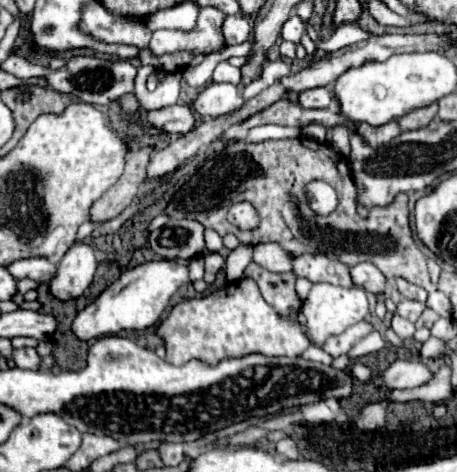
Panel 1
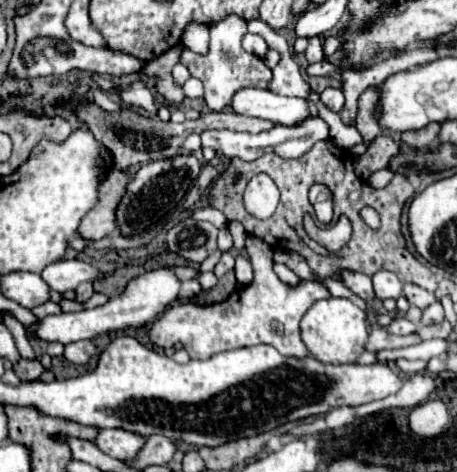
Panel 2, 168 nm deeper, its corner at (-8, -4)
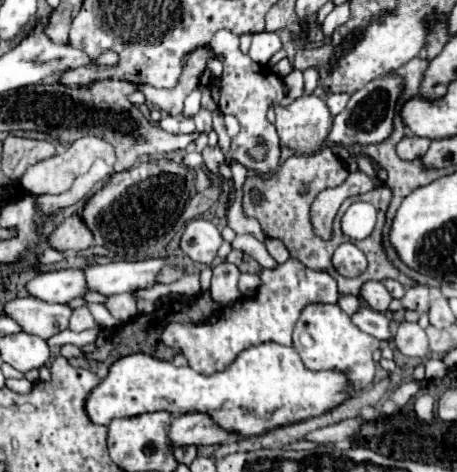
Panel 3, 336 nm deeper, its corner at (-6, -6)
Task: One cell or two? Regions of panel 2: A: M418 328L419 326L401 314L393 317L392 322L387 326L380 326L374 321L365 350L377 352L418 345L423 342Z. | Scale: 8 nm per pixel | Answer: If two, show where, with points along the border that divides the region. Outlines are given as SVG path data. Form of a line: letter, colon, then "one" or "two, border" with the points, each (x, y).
A: two, border (383, 326), (389, 333), (409, 334), (413, 331), (417, 332)

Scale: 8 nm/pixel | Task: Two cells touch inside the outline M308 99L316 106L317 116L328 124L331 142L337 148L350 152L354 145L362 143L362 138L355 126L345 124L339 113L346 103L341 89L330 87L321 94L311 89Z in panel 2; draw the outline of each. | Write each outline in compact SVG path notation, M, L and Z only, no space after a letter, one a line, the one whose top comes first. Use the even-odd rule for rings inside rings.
M326 88L321 94L321 101L332 112L339 113L343 110L346 103L346 98L341 89L338 88Z
M311 89L308 99L316 106L317 116L328 124L331 142L333 142L337 148L350 152L354 145L362 143L362 138L355 126L345 124L340 113L329 110L329 108L322 103L321 96L318 92Z

